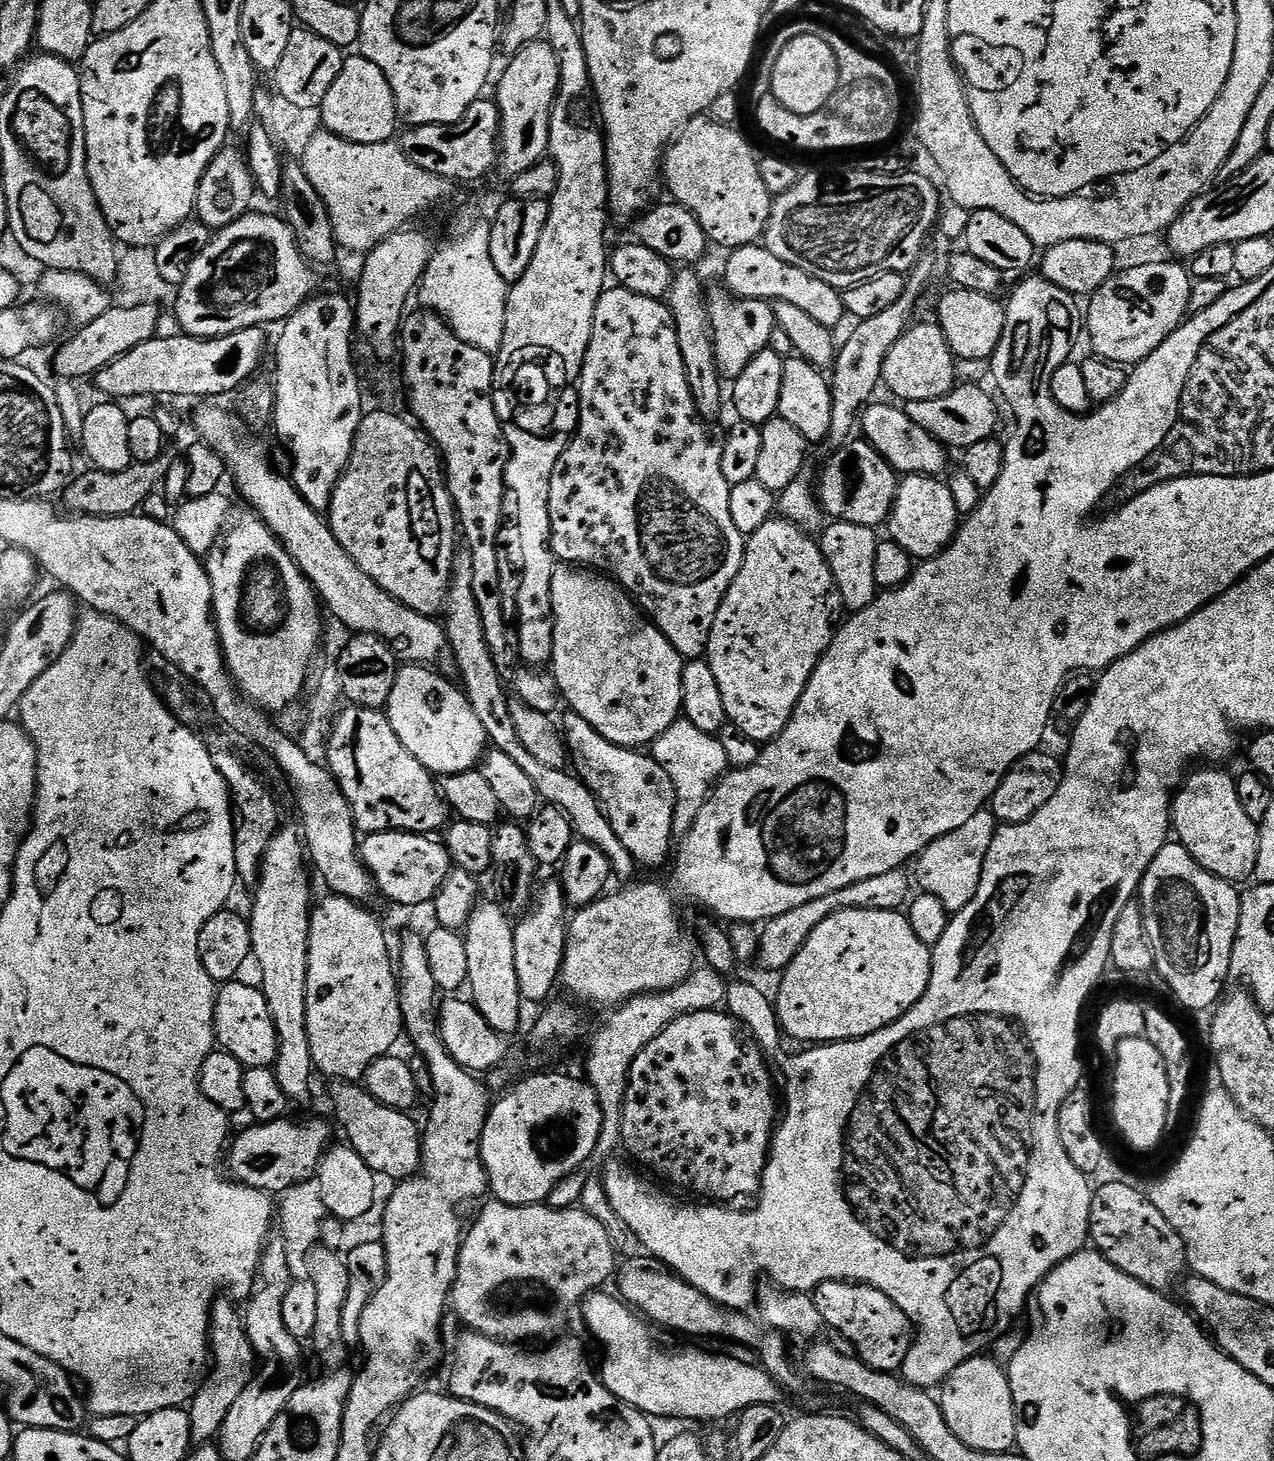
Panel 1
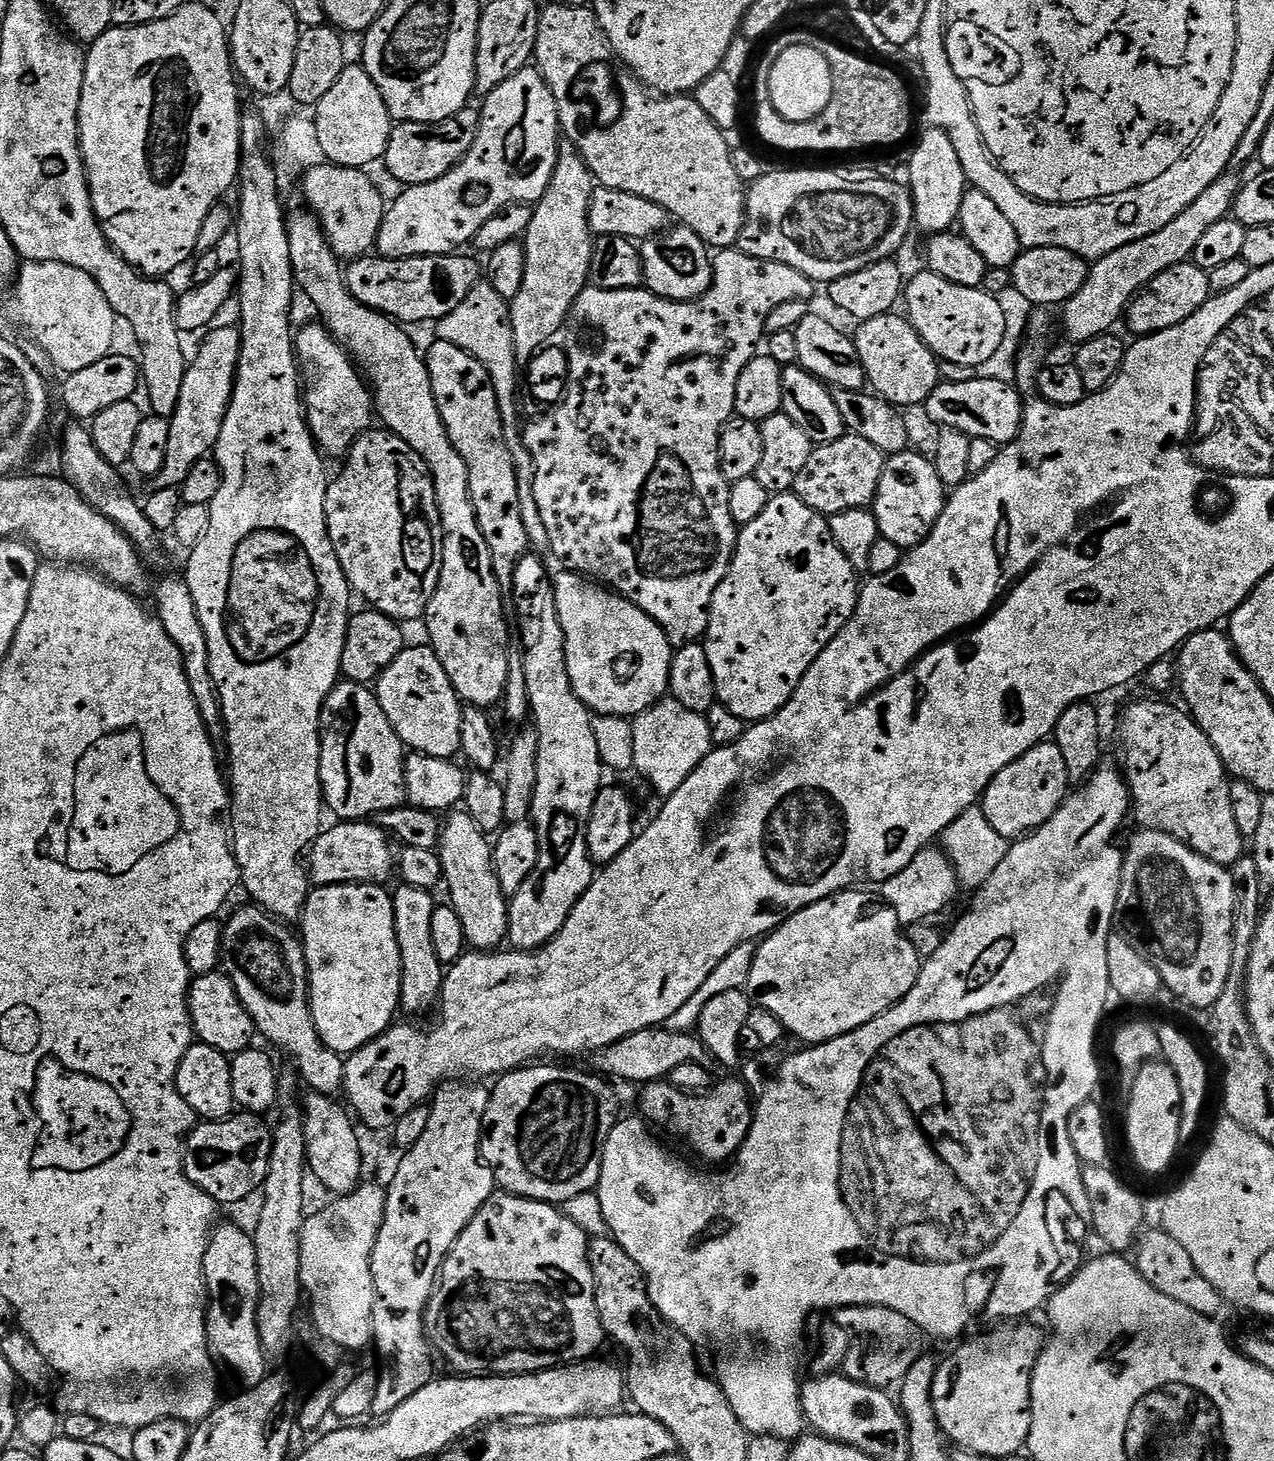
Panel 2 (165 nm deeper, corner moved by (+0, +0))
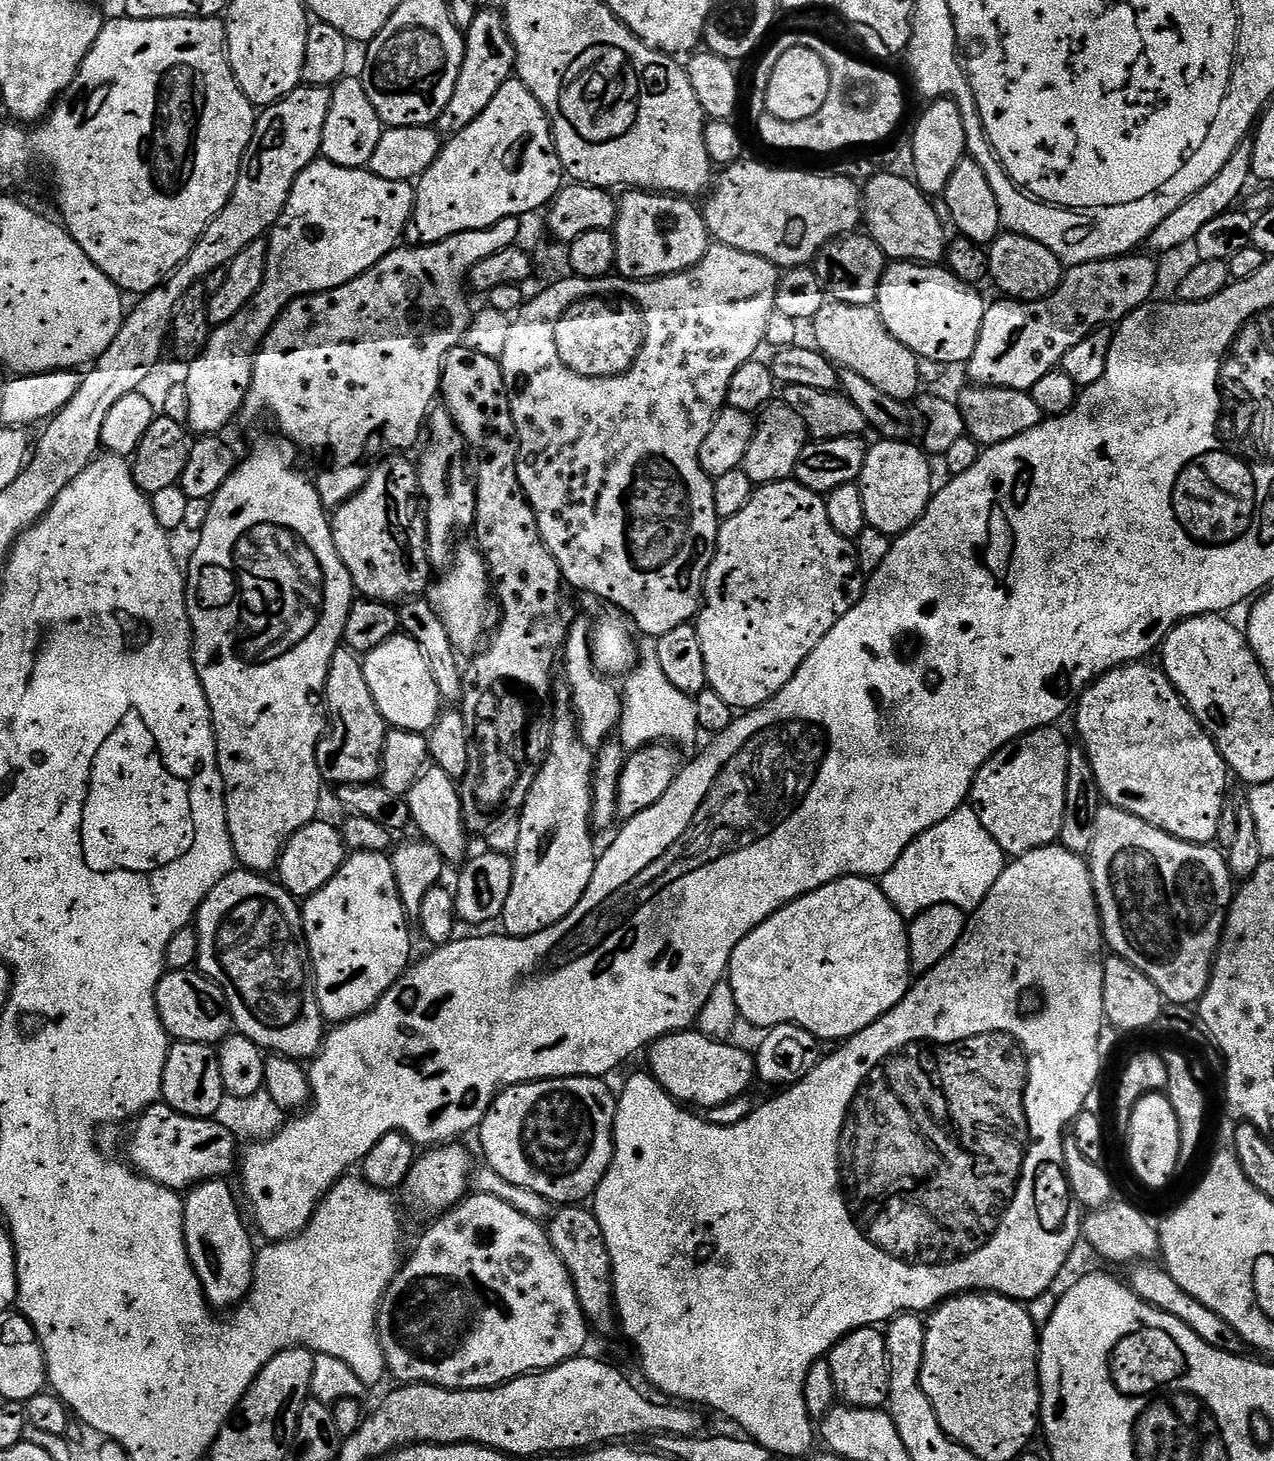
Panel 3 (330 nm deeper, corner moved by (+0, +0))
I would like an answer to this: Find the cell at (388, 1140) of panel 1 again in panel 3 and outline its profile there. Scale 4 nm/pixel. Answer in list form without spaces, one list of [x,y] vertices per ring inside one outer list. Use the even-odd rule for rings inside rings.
[[[233,870],[229,876],[222,878],[214,890],[202,902],[200,911],[196,914],[194,927],[198,934],[198,968],[209,980],[220,985],[226,994],[226,1002],[232,1011],[232,1023],[238,1029],[239,1035],[248,1036],[260,1048],[267,1050],[272,1054],[288,1056],[292,1060],[308,1062],[320,1051],[326,1035],[326,1021],[320,1013],[318,998],[316,997],[316,981],[312,971],[312,959],[308,953],[308,943],[304,937],[304,914],[297,897],[293,896],[283,884],[267,875],[250,872],[247,870]]]

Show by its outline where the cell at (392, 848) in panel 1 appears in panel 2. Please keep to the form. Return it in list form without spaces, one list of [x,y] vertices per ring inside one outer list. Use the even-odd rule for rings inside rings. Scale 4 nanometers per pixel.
[[[336,822],[333,828],[325,827],[320,837],[312,844],[306,856],[306,867],[313,885],[321,884],[378,884],[387,885],[394,876],[394,848],[388,833],[372,822]]]

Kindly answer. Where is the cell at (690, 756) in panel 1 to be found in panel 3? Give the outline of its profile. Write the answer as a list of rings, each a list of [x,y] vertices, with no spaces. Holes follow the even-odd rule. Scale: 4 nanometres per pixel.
[[[644,636],[639,639],[637,643],[637,665],[625,675],[623,681],[625,684],[620,690],[622,712],[618,727],[618,740],[628,752],[636,751],[655,742],[671,743],[679,747],[688,746],[697,738],[698,734],[700,735],[695,699],[671,685],[669,678],[662,671],[657,644],[658,640],[655,637]]]

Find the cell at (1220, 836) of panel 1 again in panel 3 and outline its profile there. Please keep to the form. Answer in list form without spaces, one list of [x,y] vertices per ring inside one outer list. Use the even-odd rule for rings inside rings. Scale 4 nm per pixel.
[[[1137,662],[1135,664],[1126,664],[1122,668],[1115,668],[1114,671],[1108,672],[1099,680],[1092,681],[1080,693],[1079,701],[1074,708],[1074,716],[1076,712],[1076,728],[1080,731],[1081,741],[1079,740],[1079,743],[1082,745],[1085,754],[1090,758],[1090,766],[1094,766],[1094,778],[1098,778],[1100,795],[1111,807],[1126,810],[1130,814],[1142,818],[1142,822],[1150,822],[1158,830],[1162,830],[1179,840],[1185,840],[1191,844],[1211,845],[1216,840],[1222,810],[1226,803],[1224,791],[1228,788],[1228,780],[1230,781],[1230,769],[1224,763],[1222,754],[1216,749],[1216,743],[1212,741],[1212,737],[1198,723],[1192,711],[1184,703],[1184,699],[1176,692],[1176,687],[1170,682],[1167,674],[1164,673],[1163,667],[1156,665],[1155,668],[1154,665],[1148,663],[1152,662]]]

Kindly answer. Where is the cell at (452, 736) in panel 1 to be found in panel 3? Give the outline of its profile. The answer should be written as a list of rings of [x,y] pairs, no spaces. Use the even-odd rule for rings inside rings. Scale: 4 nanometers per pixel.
[[[395,634],[380,646],[369,651],[364,657],[364,677],[374,702],[393,729],[401,732],[432,731],[442,711],[440,691],[430,674],[423,650],[409,636]]]

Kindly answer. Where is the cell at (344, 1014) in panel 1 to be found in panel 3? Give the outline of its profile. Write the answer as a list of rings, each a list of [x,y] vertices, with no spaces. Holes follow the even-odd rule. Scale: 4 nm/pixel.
[[[352,852],[345,859],[344,864],[338,870],[338,874],[334,874],[334,878],[330,882],[326,882],[326,886],[322,886],[314,895],[307,897],[303,901],[302,911],[304,914],[304,937],[308,943],[308,953],[312,959],[312,971],[316,981],[316,997],[318,998],[320,1013],[324,1016],[325,1021],[331,1022],[336,1026],[342,1025],[348,1020],[366,1015],[393,988],[397,980],[408,971],[410,961],[413,959],[412,932],[408,929],[410,917],[402,906],[402,898],[398,894],[398,886],[394,878],[391,859],[382,852]]]

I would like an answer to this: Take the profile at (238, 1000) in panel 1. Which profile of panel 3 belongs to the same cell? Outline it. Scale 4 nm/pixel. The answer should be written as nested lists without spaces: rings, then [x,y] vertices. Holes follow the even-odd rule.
[[[199,970],[165,971],[156,987],[156,1005],[162,1026],[173,1041],[216,1046],[233,1035],[232,1011],[226,1002],[224,989]]]

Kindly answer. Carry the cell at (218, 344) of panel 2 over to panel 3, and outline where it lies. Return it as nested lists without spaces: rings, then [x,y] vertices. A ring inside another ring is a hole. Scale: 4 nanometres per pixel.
[[[317,158],[310,166],[306,166],[306,170],[302,170],[302,174],[298,174],[278,222],[266,237],[266,274],[258,294],[254,294],[254,298],[250,298],[250,302],[246,302],[246,306],[242,306],[242,310],[230,318],[230,322],[215,325],[211,329],[202,354],[190,361],[188,373],[182,377],[190,428],[197,437],[223,433],[223,428],[235,418],[236,412],[238,416],[243,409],[244,399],[252,385],[252,364],[256,361],[256,353],[260,351],[260,345],[264,343],[276,319],[300,296],[329,292],[331,288],[366,274],[366,270],[382,262],[382,258],[393,252],[405,239],[415,205],[416,190],[409,181],[378,178],[367,167],[347,168]]]

